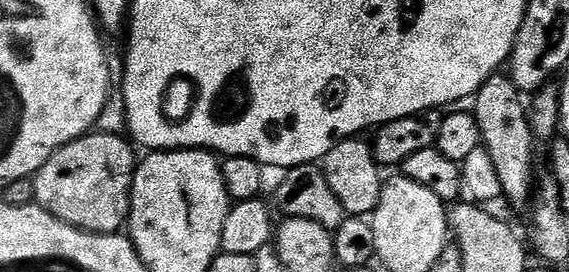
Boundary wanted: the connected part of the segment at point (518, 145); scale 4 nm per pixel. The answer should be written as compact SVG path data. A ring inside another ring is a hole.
M496 73L473 96L472 114L482 134L482 146L486 148L488 157L492 157L492 165L496 165L496 173L500 176L502 194L514 203L522 203L531 198L534 179L534 143L536 136L530 126L528 107L521 103L518 86L509 77Z

